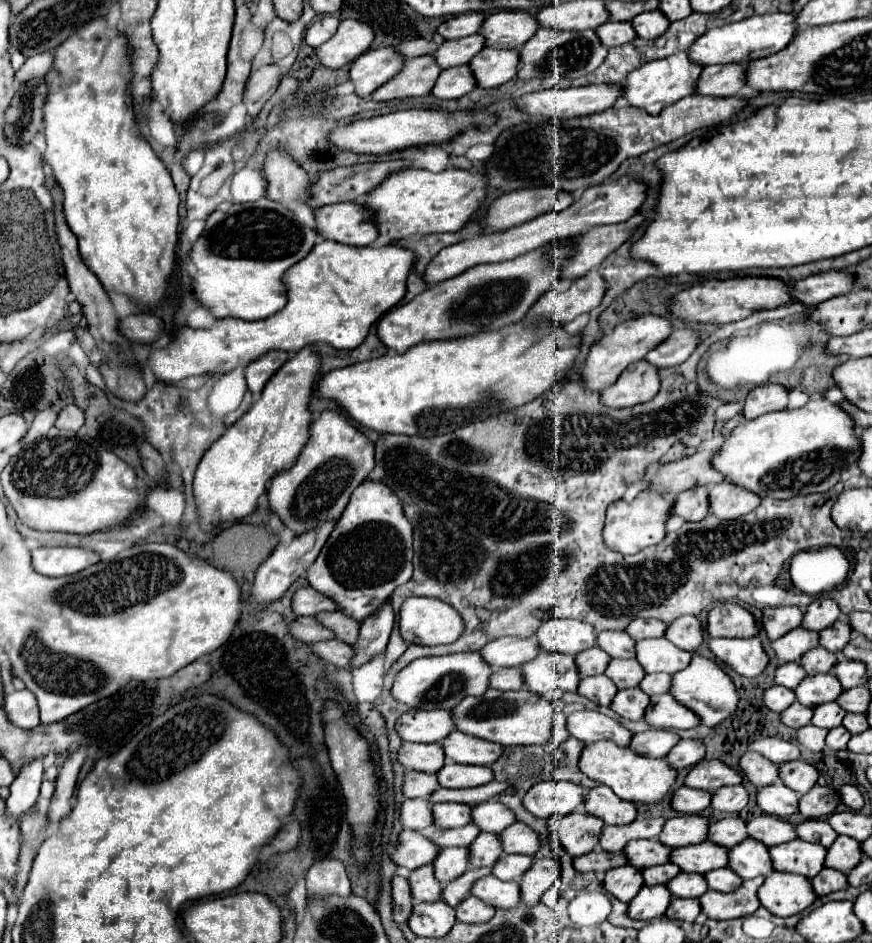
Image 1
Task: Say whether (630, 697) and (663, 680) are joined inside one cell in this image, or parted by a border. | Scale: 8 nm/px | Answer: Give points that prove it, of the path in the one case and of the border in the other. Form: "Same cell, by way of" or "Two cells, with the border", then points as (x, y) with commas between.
Two cells, with the border (639, 686), (641, 690), (645, 691), (645, 694), (648, 694), (651, 697)

